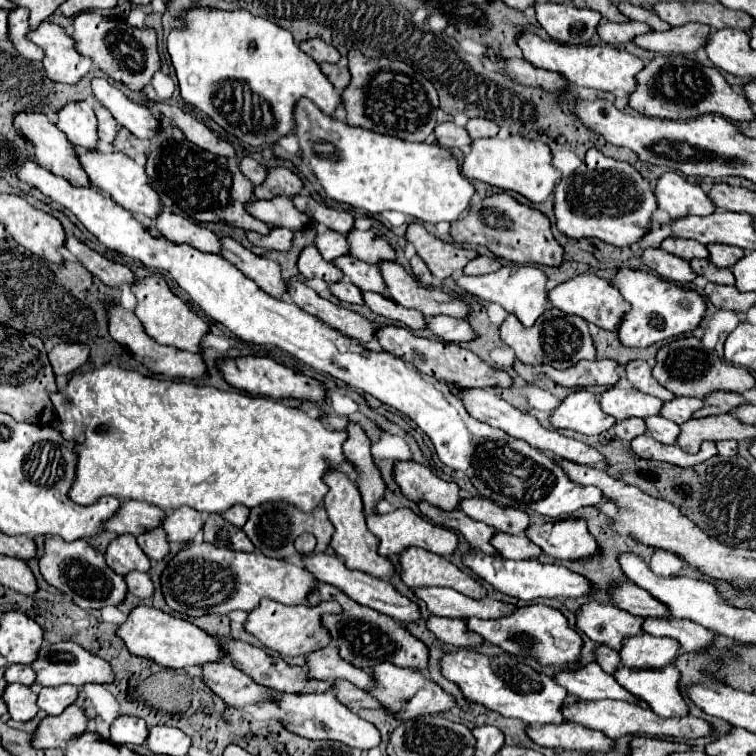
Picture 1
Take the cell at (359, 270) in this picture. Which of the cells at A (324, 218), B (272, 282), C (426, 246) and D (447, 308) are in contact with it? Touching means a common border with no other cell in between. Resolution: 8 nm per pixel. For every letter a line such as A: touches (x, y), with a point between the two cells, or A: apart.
A: apart
B: apart
C: apart
D: touches (381, 277)

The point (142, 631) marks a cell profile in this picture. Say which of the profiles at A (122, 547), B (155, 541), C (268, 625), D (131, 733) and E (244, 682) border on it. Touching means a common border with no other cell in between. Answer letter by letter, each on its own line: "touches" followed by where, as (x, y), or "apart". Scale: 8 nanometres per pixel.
A: apart
B: apart
C: apart
D: apart
E: touches (213, 662)

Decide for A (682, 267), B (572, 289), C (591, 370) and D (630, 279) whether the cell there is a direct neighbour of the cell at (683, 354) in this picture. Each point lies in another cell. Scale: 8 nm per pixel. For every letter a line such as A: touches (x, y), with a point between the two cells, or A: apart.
A: apart
B: apart
C: apart
D: touches (679, 335)

